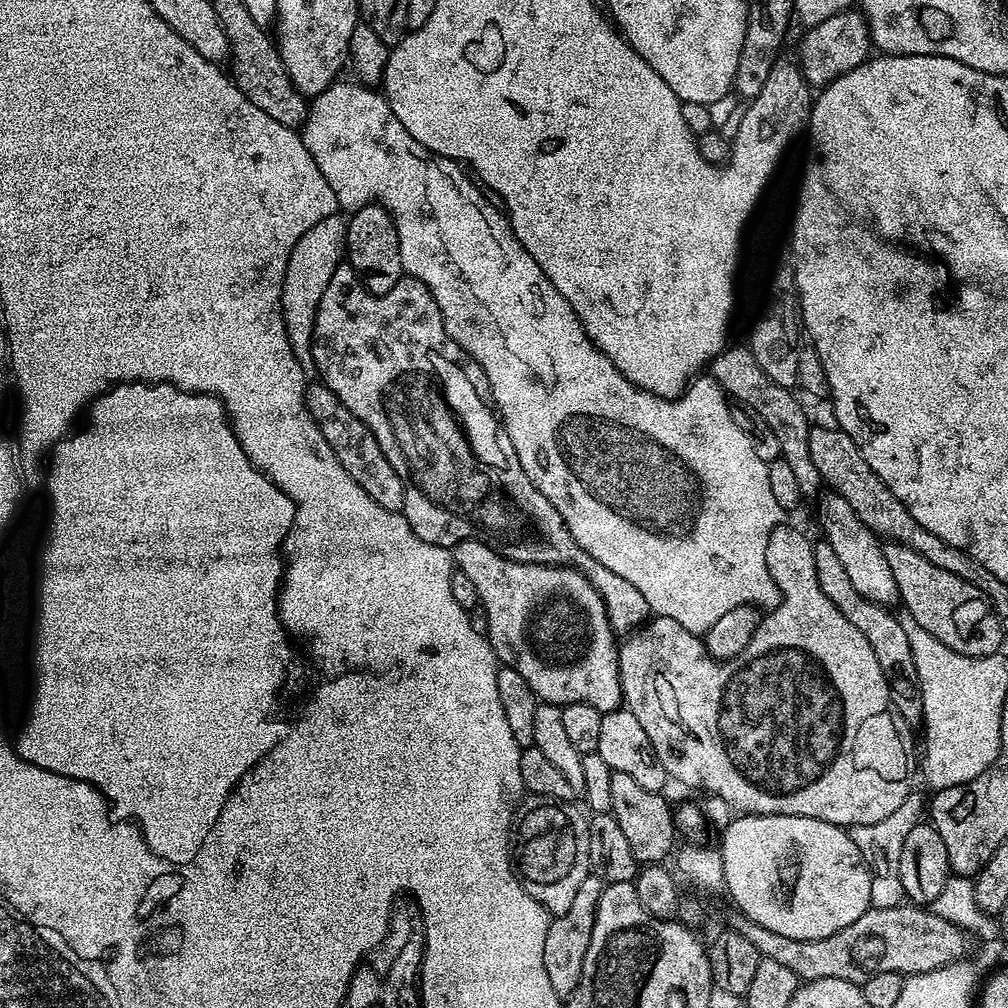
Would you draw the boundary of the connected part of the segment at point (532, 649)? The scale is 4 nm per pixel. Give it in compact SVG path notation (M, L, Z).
M477 539L458 542L456 547L451 549L451 553L453 565L462 574L466 574L466 577L470 578L471 582L474 582L480 600L479 605L486 610L486 617L489 619L487 637L489 642L492 643L492 649L497 661L501 665L518 670L518 674L522 674L522 678L526 678L526 686L530 686L530 690L534 690L537 701L545 704L559 704L561 706L573 704L574 702L586 702L586 706L594 706L602 713L612 712L615 708L621 707L624 695L622 694L620 671L618 670L618 658L620 657L618 636L610 626L608 615L606 614L606 606L602 602L598 590L577 568L570 568L559 564L523 564L522 562L514 562L501 556L491 544Z

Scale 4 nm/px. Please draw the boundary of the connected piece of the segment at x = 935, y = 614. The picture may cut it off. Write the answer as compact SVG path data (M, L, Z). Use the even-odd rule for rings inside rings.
M888 542L883 547L887 565L897 583L899 603L903 611L910 613L914 622L926 630L926 634L934 634L938 642L950 646L950 650L958 654L994 656L1001 651L1000 643L1004 640L1004 632L1000 629L1003 628L1002 621L992 609L992 601L986 599L978 586L970 586L970 582L962 582L958 574L950 574L950 570L926 562L926 558L922 558L918 550L910 550L910 546Z

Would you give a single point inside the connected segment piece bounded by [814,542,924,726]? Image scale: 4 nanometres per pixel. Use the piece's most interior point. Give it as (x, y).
(882, 627)

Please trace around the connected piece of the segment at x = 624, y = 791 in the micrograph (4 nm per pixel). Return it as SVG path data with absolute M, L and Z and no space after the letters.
M613 772L610 778L611 814L622 826L626 838L630 842L630 850L634 850L634 858L638 862L664 862L672 852L672 843L678 837L678 829L674 821L674 810L664 801L665 797L654 790L646 790L634 778L621 772Z

